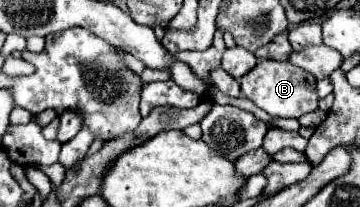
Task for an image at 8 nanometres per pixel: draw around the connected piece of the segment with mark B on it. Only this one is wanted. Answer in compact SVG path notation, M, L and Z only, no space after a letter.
M259 60L257 66L251 72L247 72L239 82L241 82L241 96L249 98L255 106L259 106L271 116L299 118L305 112L317 110L317 92L313 74L293 66L291 62Z

